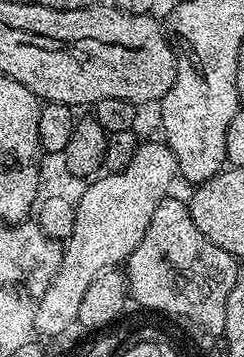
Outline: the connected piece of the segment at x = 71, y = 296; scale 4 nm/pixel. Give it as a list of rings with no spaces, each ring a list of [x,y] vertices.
[[[157,140],[142,141],[127,168],[114,174],[102,173],[88,183],[90,186],[82,192],[81,199],[76,199],[75,228],[71,228],[71,236],[64,239],[59,268],[36,303],[40,311],[37,325],[41,330],[59,331],[71,320],[77,321],[79,304],[83,304],[89,285],[104,270],[129,261],[131,252],[139,248],[139,240],[143,240],[151,224],[151,216],[155,216],[155,208],[172,191],[169,189],[178,178],[177,160],[171,148]]]

